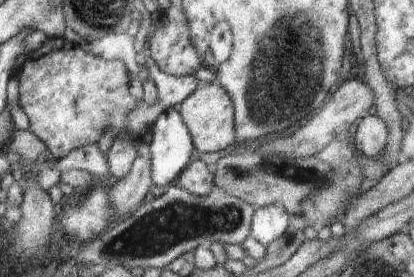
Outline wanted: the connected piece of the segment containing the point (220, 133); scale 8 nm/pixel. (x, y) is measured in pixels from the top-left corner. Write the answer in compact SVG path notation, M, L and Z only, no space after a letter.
M202 82L197 90L187 96L177 107L183 122L187 125L193 146L199 152L219 152L237 142L235 136L235 112L230 94L221 86Z

